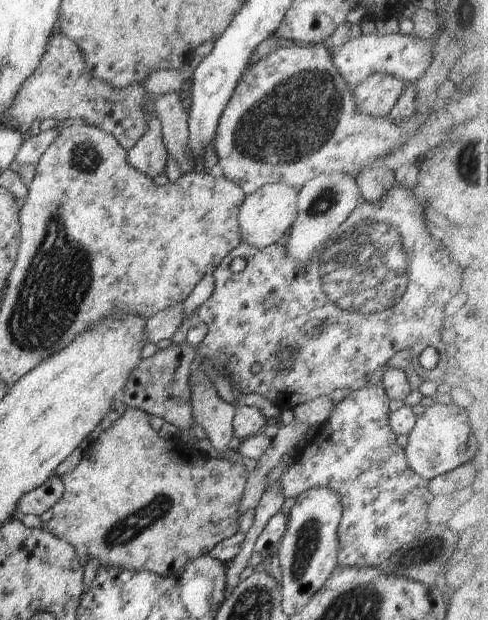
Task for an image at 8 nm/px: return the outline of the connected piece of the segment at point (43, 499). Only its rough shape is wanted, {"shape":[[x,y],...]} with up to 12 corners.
{"shape":[[53,475],[19,499],[16,509],[40,517],[63,496]]}

